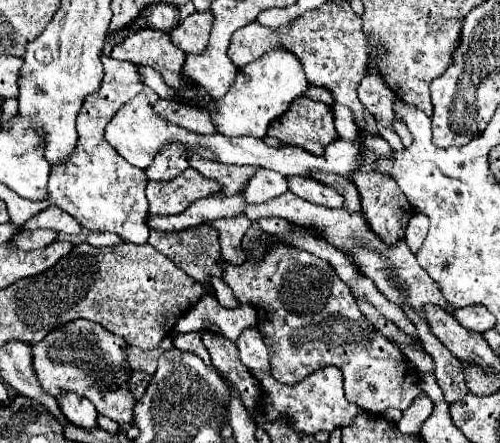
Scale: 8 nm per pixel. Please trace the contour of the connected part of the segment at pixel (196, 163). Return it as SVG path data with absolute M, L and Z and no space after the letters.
M187 151L187 161L193 169L197 169L203 177L221 181L221 185L225 185L225 197L235 195L239 189L243 189L243 185L253 177L253 173L257 169L249 169L243 165L221 165L217 161L209 161L193 151Z

